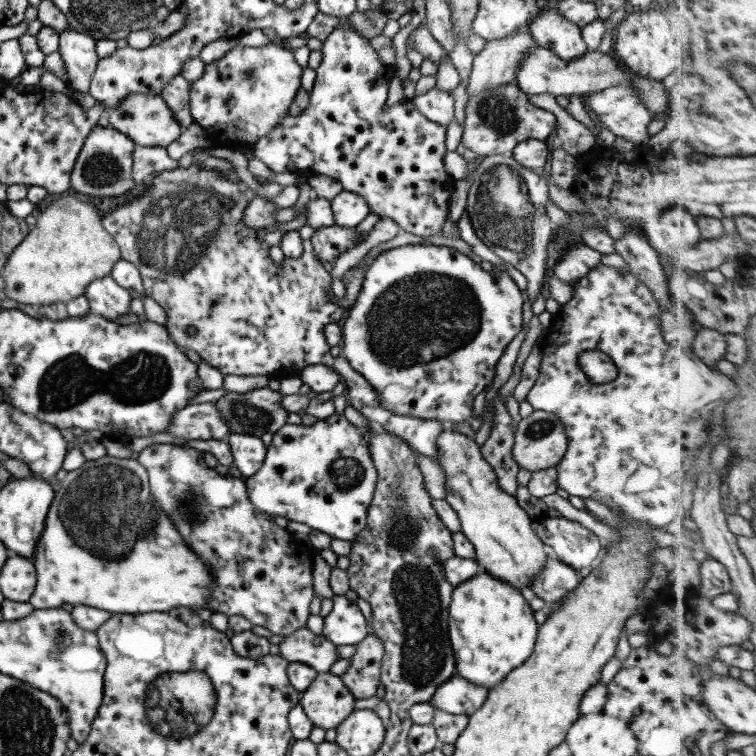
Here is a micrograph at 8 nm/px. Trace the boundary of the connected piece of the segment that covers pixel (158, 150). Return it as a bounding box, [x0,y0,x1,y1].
[131,146,178,186]

